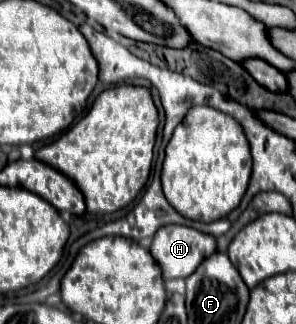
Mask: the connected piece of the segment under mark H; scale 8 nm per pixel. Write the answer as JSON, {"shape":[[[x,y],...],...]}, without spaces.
{"shape":[[[176,224],[160,228],[150,244],[150,254],[158,262],[164,280],[188,278],[212,252],[216,252],[214,236]]]}

